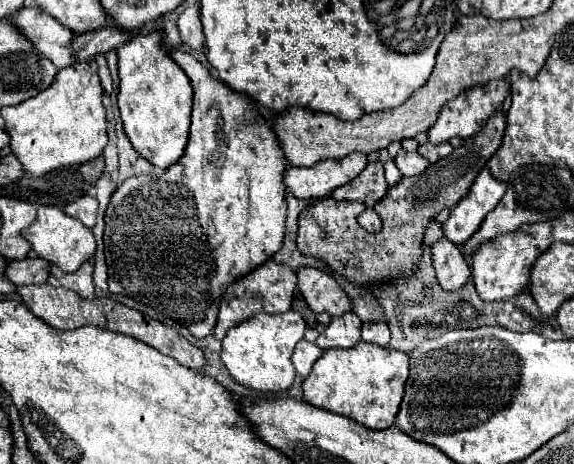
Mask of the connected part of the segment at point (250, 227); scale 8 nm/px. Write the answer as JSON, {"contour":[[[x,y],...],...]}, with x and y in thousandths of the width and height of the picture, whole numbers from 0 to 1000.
{"contour":[[[300,108],[296,121],[324,155],[324,164],[331,168],[334,194],[338,194],[331,306],[324,315],[321,336],[303,358],[296,358],[289,366],[275,366],[268,375],[254,375],[254,379],[230,379],[216,397],[209,397],[206,409],[199,414],[192,444],[185,453],[185,470],[181,470],[181,478],[185,478],[181,530],[185,530],[185,569],[188,569],[188,616],[192,616],[192,634],[230,642],[230,651],[223,651],[226,664],[233,664],[247,677],[258,677],[261,685],[268,685],[282,698],[293,698],[293,703],[314,698],[314,703],[328,707],[338,728],[359,728],[376,703],[380,659],[383,659],[383,647],[394,629],[394,616],[404,612],[408,603],[418,603],[422,595],[429,595],[432,586],[439,586],[443,578],[460,569],[463,560],[470,560],[491,534],[495,474],[498,474],[498,431],[495,431],[495,422],[498,422],[498,401],[495,401],[498,336],[488,319],[481,289],[474,284],[470,267],[456,254],[456,246],[449,241],[449,228],[443,224],[443,216],[436,207],[429,207],[425,198],[408,198],[387,172],[373,168],[366,159],[366,151],[355,147],[334,116],[324,116],[317,108]]]}

